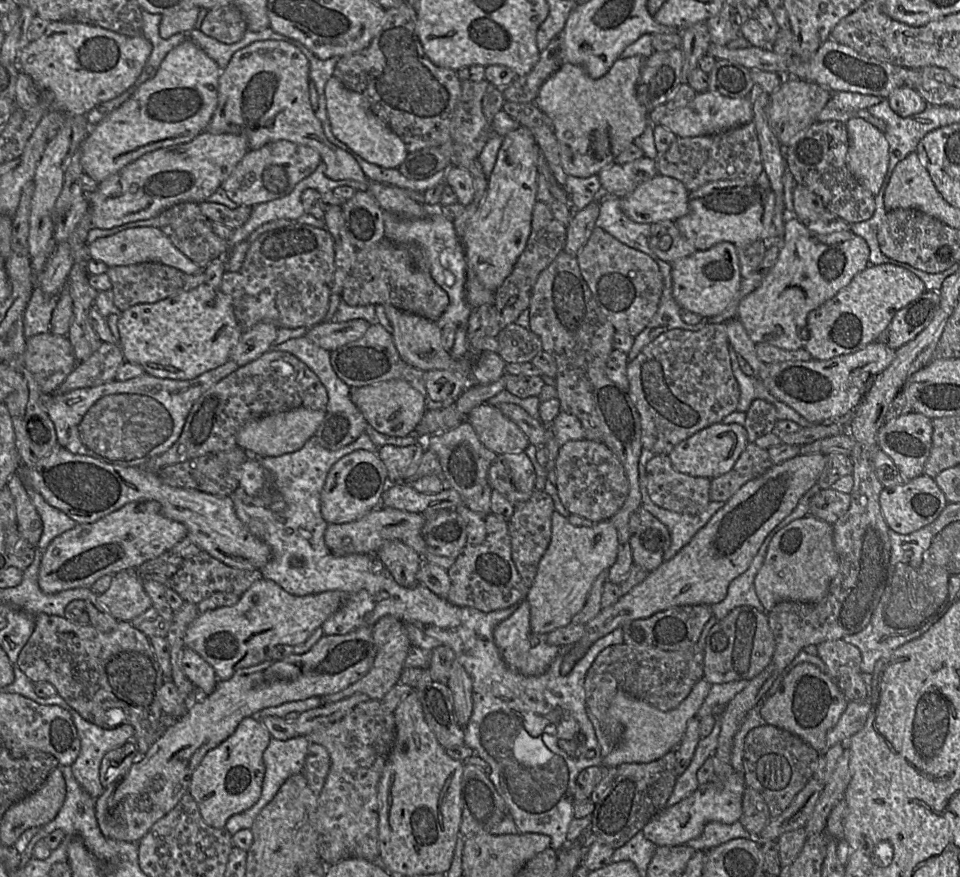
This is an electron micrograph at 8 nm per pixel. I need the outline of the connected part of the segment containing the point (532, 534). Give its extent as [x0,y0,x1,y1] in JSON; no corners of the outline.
[507,489,555,587]

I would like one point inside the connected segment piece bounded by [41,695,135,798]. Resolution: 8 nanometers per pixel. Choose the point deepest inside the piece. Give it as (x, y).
(96, 742)

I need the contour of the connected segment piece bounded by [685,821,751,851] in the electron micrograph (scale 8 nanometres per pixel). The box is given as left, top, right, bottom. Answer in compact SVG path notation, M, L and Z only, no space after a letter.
M739 821L730 825L720 822L710 822L706 824L699 837L689 840L685 845L694 848L696 851L708 851L732 839L750 837L750 833Z

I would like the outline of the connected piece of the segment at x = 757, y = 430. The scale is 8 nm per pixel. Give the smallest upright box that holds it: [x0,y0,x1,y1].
[743,399,776,442]

